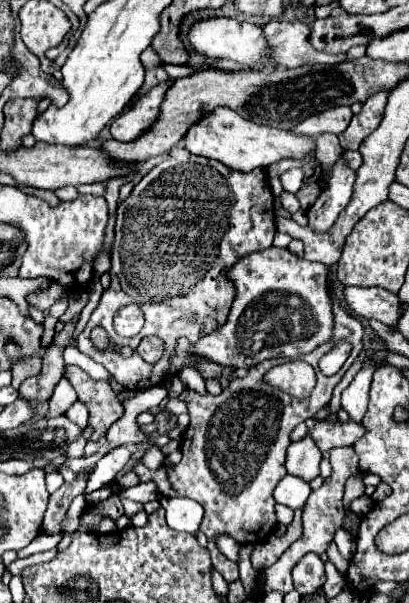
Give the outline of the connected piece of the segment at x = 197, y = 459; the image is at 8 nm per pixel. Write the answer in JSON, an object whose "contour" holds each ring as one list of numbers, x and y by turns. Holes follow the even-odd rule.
{"contour":[[331,294,331,302,333,302,333,322,335,322,333,338,303,356,303,360,311,364,317,374,317,386,313,388,313,394,309,398,293,398,291,394,263,382,263,376,269,368,289,362,285,358,263,360,261,364,249,368,247,376,233,378,227,384,227,388,223,388,223,392,217,396,213,394,201,396,195,390,183,390,179,398,187,404,187,412,191,416,191,424,187,426,181,442,183,460,177,466,161,466,157,470,147,470,141,462,133,466,143,482,149,482,149,480,157,482,159,492,163,496,193,498,205,508,201,528,207,540,211,542,207,544,207,548,211,552,213,568,221,572,227,584,239,578,239,566,227,560,219,552,219,548,213,544,215,538,221,534,229,534,239,544,257,544,257,542,263,542,269,534,273,534,277,526,273,488,287,474,285,452,287,452,287,446,291,444,289,436,297,424,305,422,319,408,329,404,333,388,341,382,343,374,349,370,349,366,363,350,361,322,351,314,347,314,339,306,333,294],[343,338,353,342,353,352,349,360,335,376,323,376,317,366,319,358,327,354,333,348,333,344]]}

